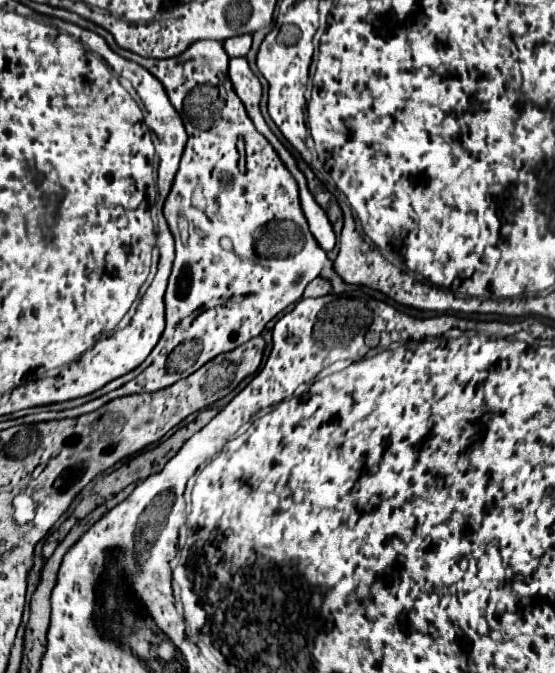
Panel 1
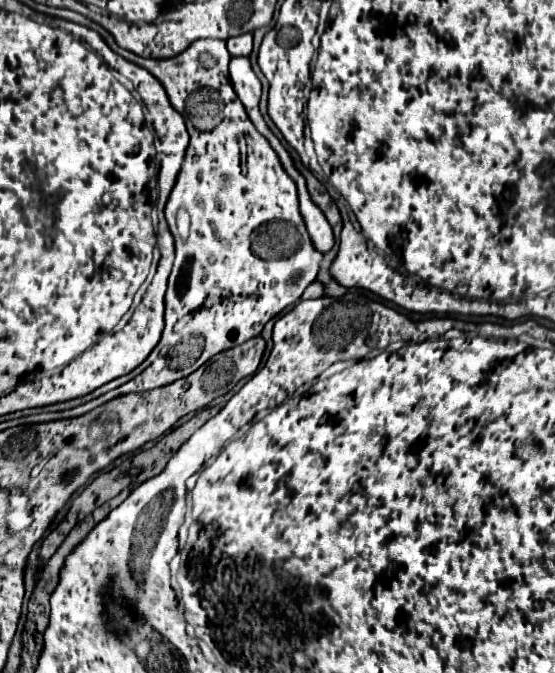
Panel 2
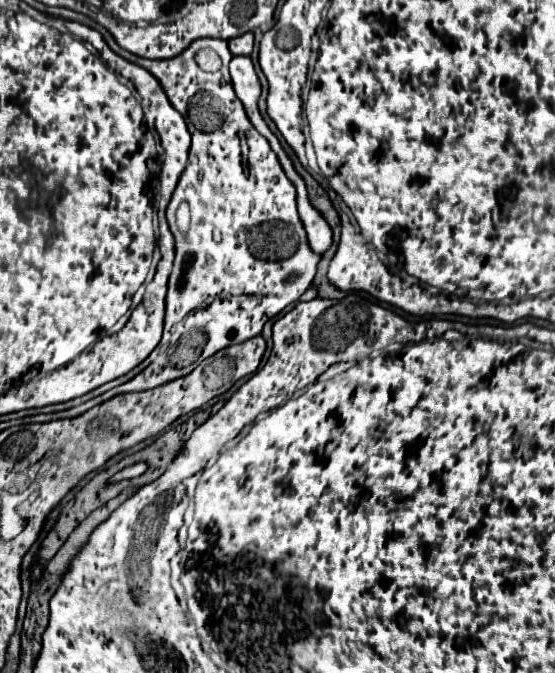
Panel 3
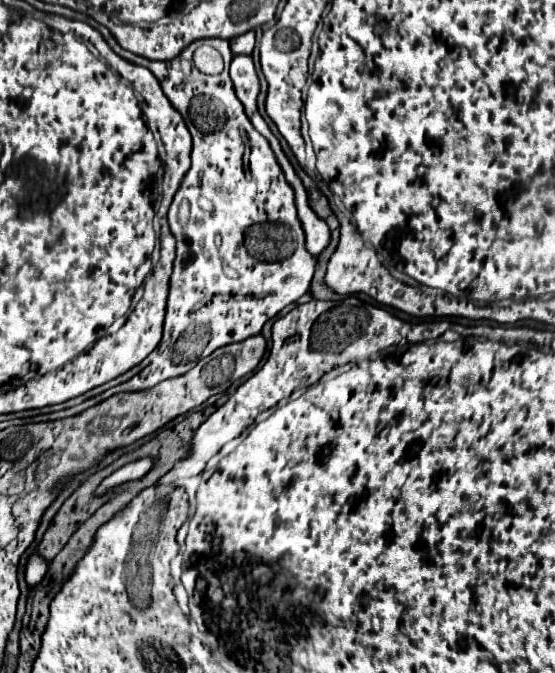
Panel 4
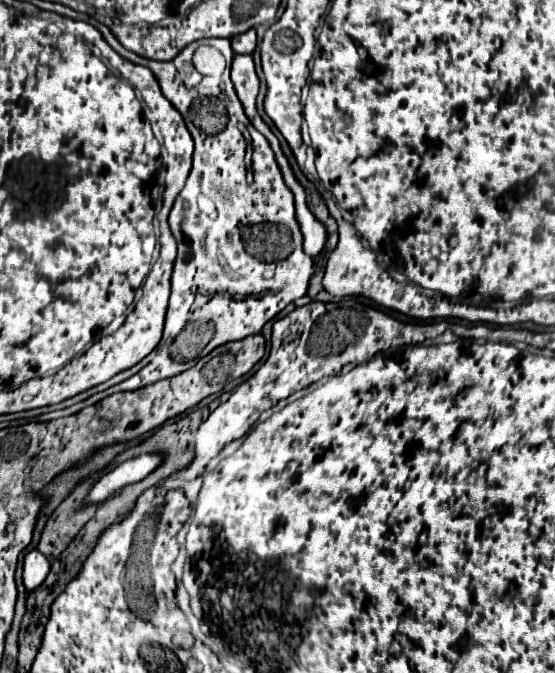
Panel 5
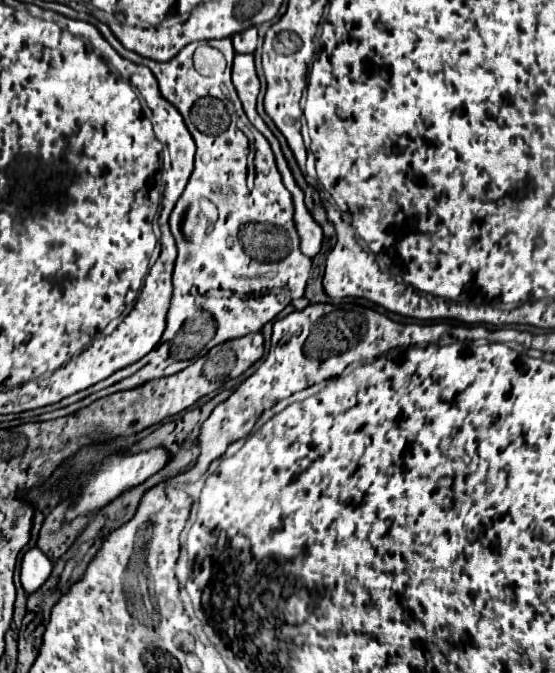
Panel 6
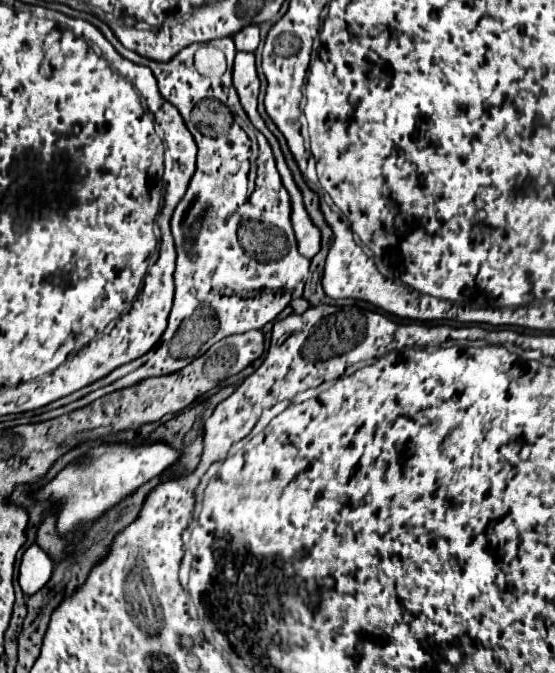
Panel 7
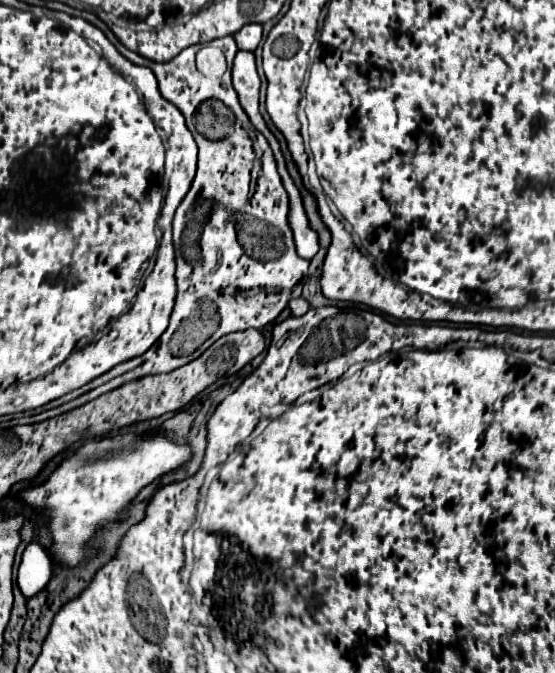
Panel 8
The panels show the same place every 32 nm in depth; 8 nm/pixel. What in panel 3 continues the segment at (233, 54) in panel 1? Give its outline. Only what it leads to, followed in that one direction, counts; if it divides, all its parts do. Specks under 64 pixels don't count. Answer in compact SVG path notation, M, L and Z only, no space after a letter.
M252 32L228 40L228 48L234 56L250 56L252 46L254 46L254 34Z

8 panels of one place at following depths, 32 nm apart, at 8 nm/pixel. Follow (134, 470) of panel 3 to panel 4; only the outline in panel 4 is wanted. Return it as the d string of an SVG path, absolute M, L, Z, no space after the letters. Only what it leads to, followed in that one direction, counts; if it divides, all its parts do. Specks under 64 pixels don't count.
M142 458L142 460L130 462L130 464L122 466L120 470L116 470L114 474L110 474L110 476L100 484L100 488L96 490L96 494L104 494L104 492L108 492L110 488L114 488L114 486L118 486L118 484L122 484L122 482L142 478L150 468L152 468L152 460L150 460L150 458Z

